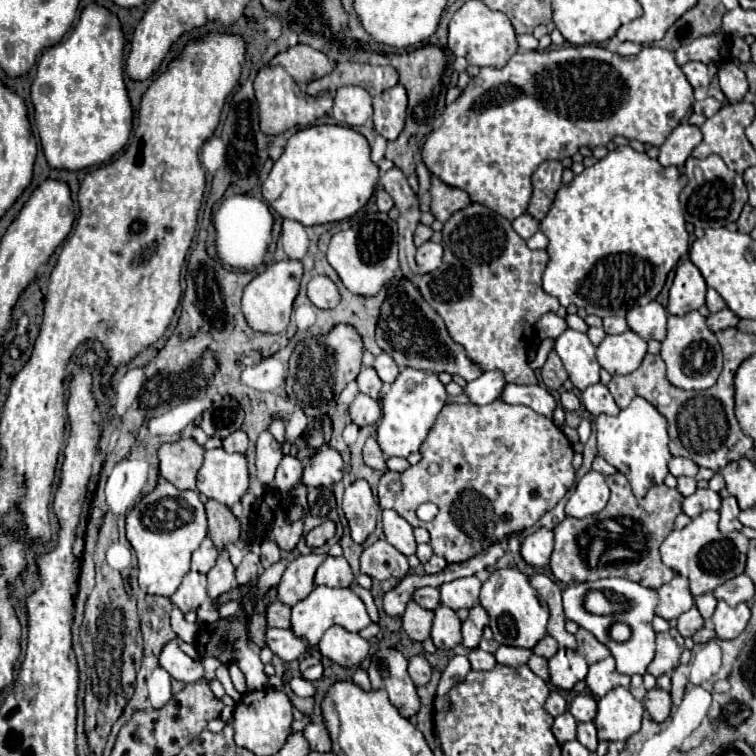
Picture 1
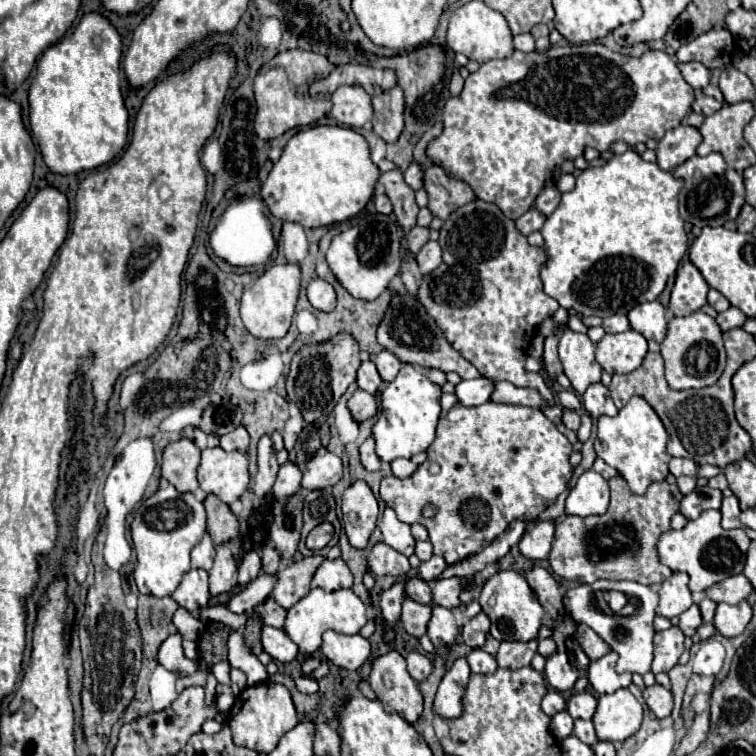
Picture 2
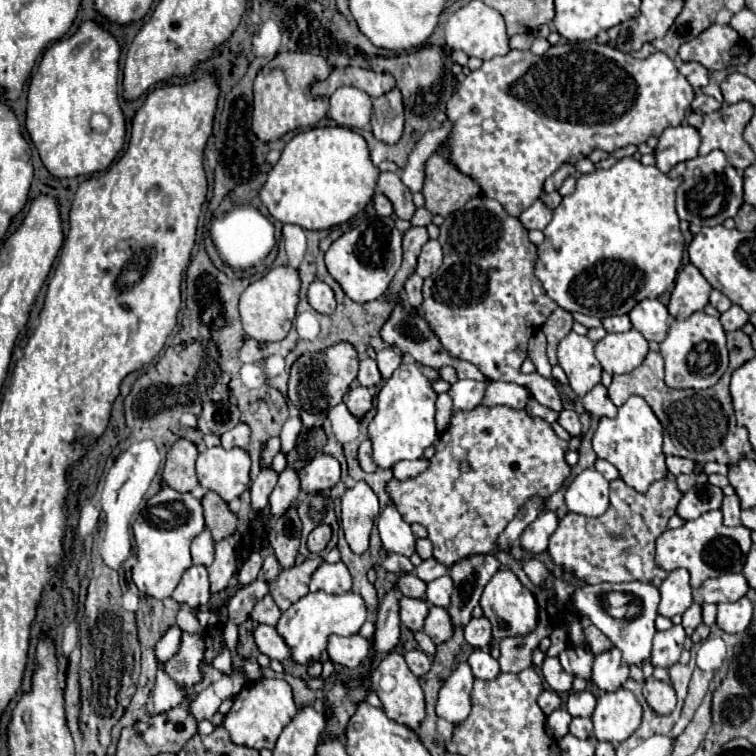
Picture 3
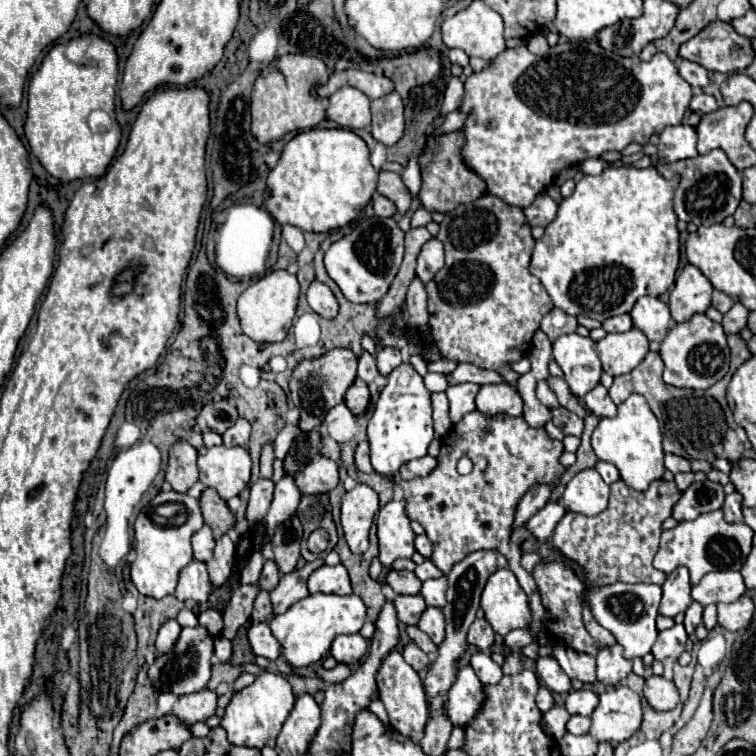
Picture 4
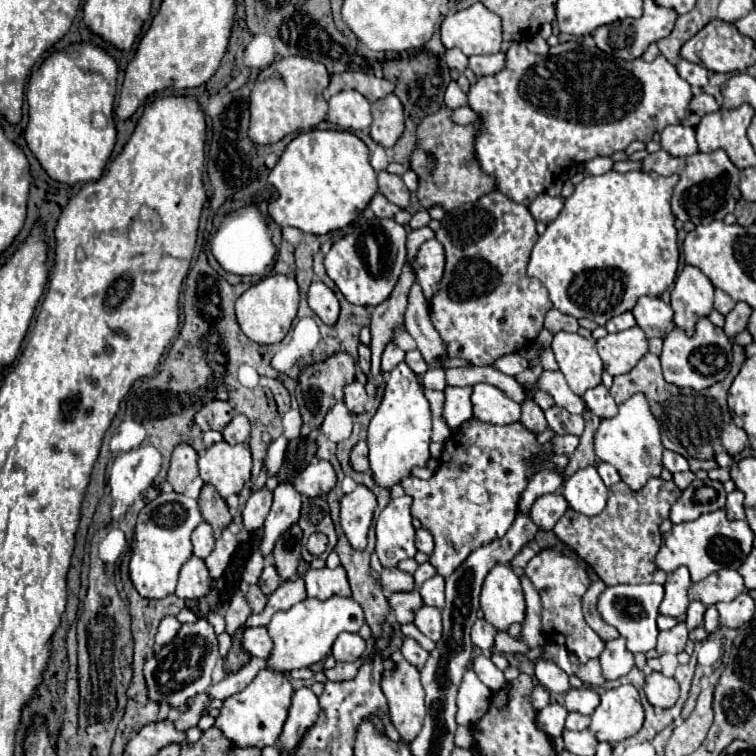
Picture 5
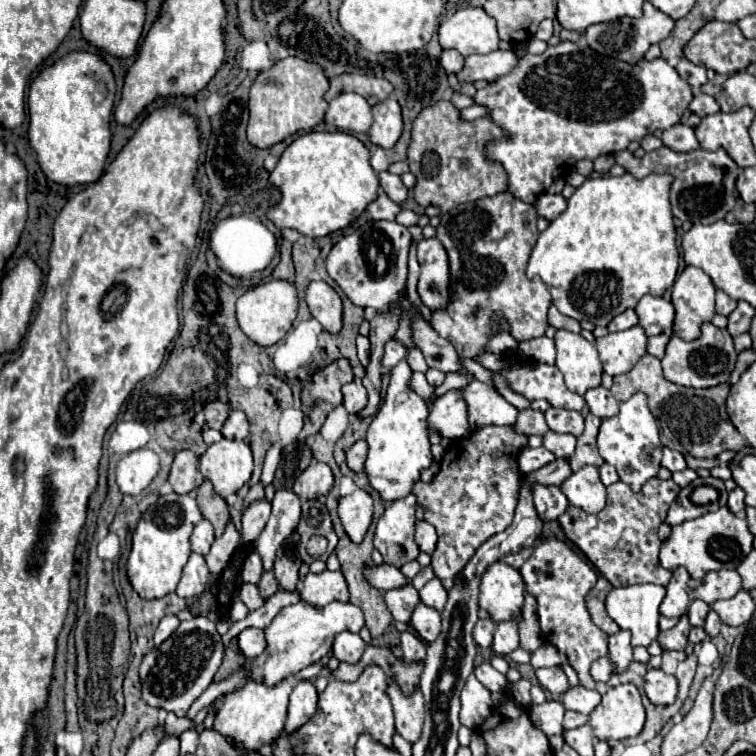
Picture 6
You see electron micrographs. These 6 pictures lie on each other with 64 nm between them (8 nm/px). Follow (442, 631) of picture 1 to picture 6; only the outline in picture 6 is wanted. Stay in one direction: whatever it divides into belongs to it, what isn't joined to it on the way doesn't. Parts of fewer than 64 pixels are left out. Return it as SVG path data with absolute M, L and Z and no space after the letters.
M422 602L414 608L412 620L410 624L414 626L414 630L428 642L436 640L436 636L440 634L440 612L434 608L424 606Z

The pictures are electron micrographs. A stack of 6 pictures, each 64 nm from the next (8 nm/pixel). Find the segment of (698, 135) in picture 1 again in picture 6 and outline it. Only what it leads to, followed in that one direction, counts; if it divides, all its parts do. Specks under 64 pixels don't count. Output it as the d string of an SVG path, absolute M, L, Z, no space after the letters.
M676 124L662 132L662 142L674 152L692 152L698 148L698 140L694 136L694 130L686 124Z

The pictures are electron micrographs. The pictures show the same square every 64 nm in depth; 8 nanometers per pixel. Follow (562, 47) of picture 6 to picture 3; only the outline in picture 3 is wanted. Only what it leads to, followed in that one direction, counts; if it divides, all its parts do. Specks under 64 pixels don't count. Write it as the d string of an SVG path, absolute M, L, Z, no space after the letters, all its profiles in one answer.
M590 40L590 42L576 42L576 44L556 44L544 56L536 56L536 54L532 54L528 50L526 52L522 52L522 50L510 50L506 56L496 56L496 58L484 62L478 70L470 72L466 76L466 80L462 82L460 90L454 92L454 96L448 100L448 104L446 104L446 116L452 122L452 130L450 130L450 134L448 134L448 138L446 138L446 142L444 142L442 148L446 148L450 152L450 162L460 172L466 174L466 176L470 176L480 186L482 196L498 200L510 216L520 216L520 212L524 212L526 208L530 208L540 198L542 188L544 188L544 180L548 176L552 176L564 162L576 164L580 158L588 156L596 148L604 150L604 152L614 152L614 150L624 148L628 144L636 144L638 146L640 142L646 142L650 136L658 138L666 128L682 124L682 120L686 116L686 110L690 108L692 100L694 100L692 86L688 84L688 80L680 72L676 74L674 62L664 52L654 52L648 58L638 60L638 58L632 58L630 54L624 54L624 52L620 52L616 48L606 46L606 44L598 44L594 40Z

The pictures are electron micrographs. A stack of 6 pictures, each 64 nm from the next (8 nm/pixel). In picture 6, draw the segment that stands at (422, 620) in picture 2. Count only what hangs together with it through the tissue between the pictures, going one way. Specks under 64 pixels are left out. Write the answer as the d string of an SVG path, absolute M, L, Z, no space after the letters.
M406 584L402 588L388 590L384 600L386 600L386 606L388 606L394 620L410 622L412 612L414 612L416 604L420 602L420 596L418 596L418 592L416 592L416 588L412 584Z

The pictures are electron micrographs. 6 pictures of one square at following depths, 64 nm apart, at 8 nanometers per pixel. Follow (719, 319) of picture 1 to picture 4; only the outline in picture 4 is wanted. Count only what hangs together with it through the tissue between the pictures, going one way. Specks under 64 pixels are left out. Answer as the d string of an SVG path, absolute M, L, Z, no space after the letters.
M734 304L726 314L724 314L724 320L722 320L722 326L724 326L724 332L726 334L734 334L734 332L740 332L746 322L748 322L748 310L742 306L742 304Z

